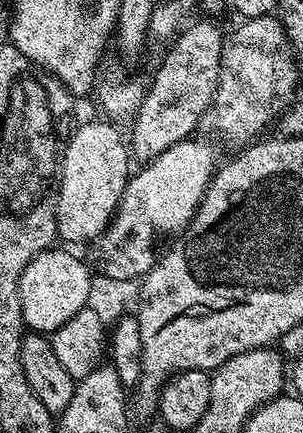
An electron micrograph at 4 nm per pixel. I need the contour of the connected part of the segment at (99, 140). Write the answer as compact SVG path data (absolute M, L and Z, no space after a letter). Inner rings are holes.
M91 120L72 131L59 169L59 197L55 199L55 217L58 239L68 240L63 241L68 245L98 240L109 222L116 219L119 200L127 188L129 148L124 133L122 136L114 123L103 120Z

